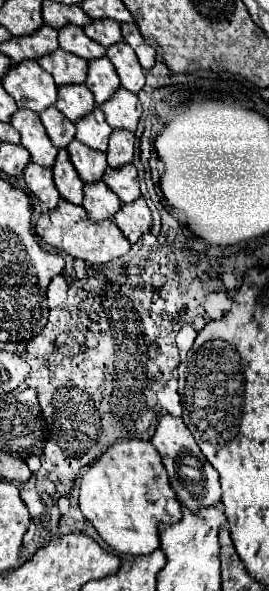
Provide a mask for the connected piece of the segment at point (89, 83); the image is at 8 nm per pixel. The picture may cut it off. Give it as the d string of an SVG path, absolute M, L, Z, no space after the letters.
M107 58L89 62L89 76L85 80L85 86L93 92L95 102L99 106L103 102L107 102L121 88L121 84L117 80L117 70L113 68L113 64L109 64Z

